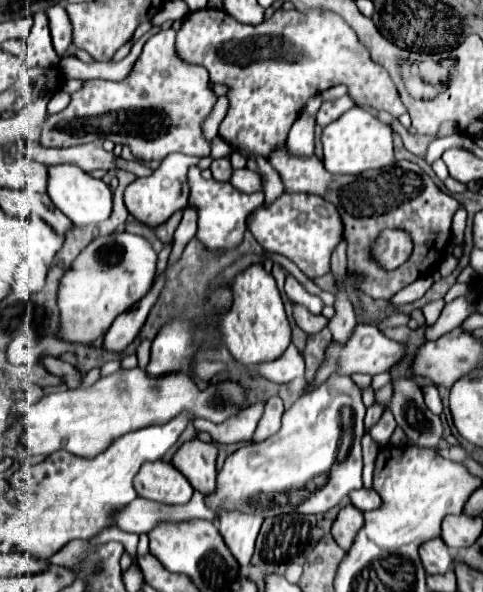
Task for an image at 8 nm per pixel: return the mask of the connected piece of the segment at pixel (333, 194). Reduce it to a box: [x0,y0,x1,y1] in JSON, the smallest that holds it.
[269,146,459,300]

